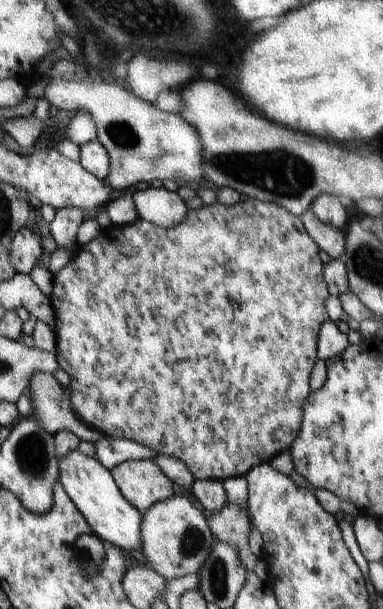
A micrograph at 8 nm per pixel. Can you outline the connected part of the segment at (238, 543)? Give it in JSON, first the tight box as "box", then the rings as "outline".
{"box":[206,502,260,572],"outline":[[[227,502],[219,512],[208,515],[206,521],[220,542],[229,543],[237,549],[243,566],[252,572],[260,559],[252,553],[249,546],[249,535],[253,527],[247,511]]]}

